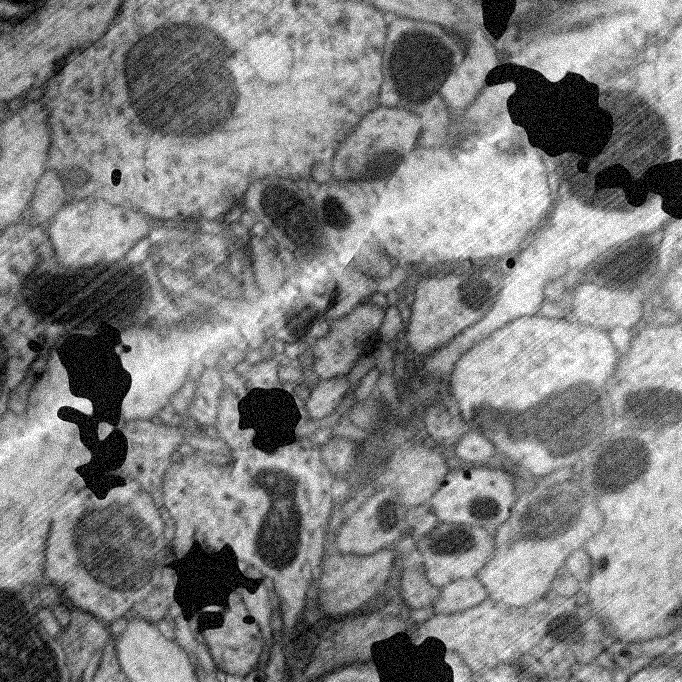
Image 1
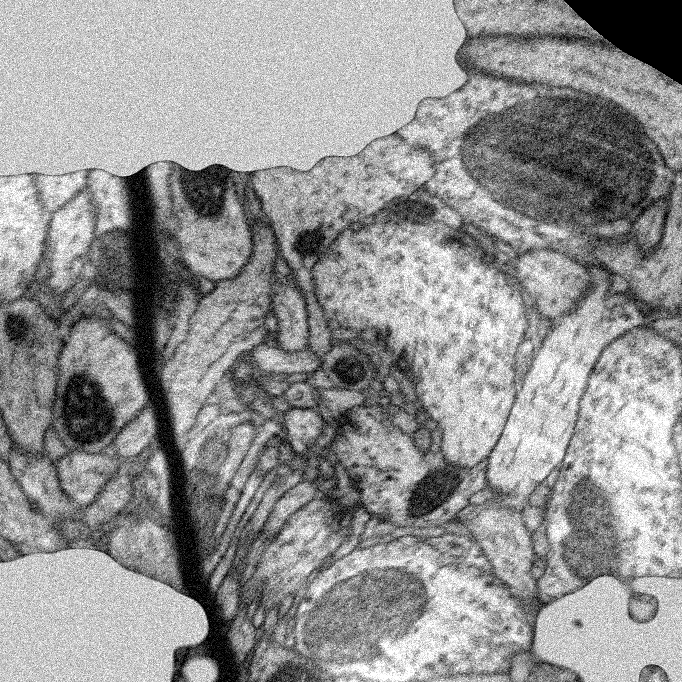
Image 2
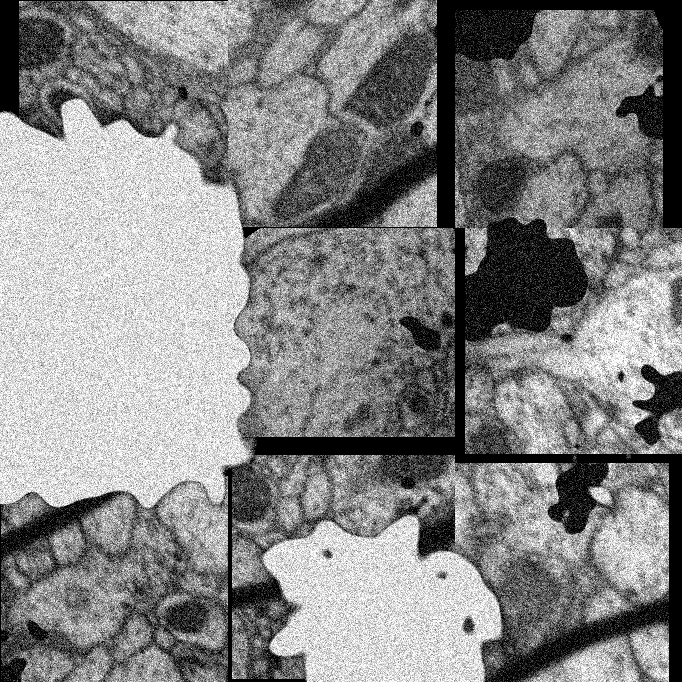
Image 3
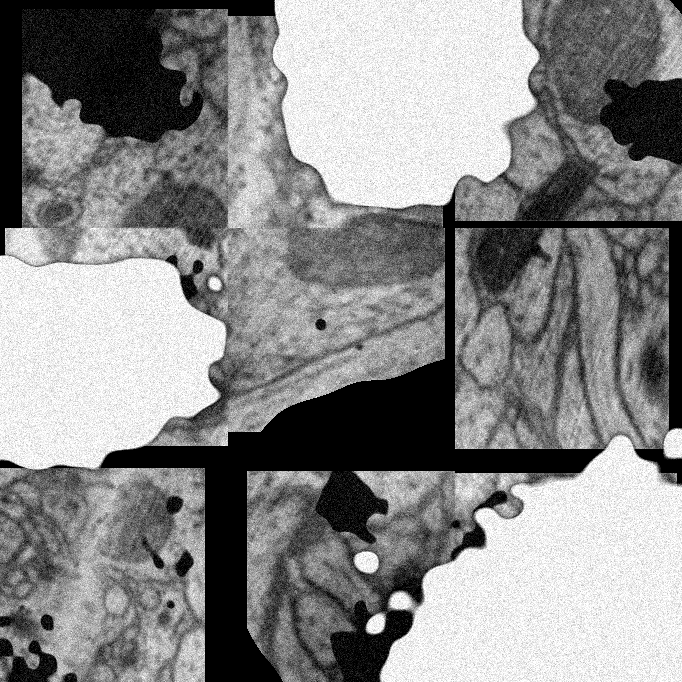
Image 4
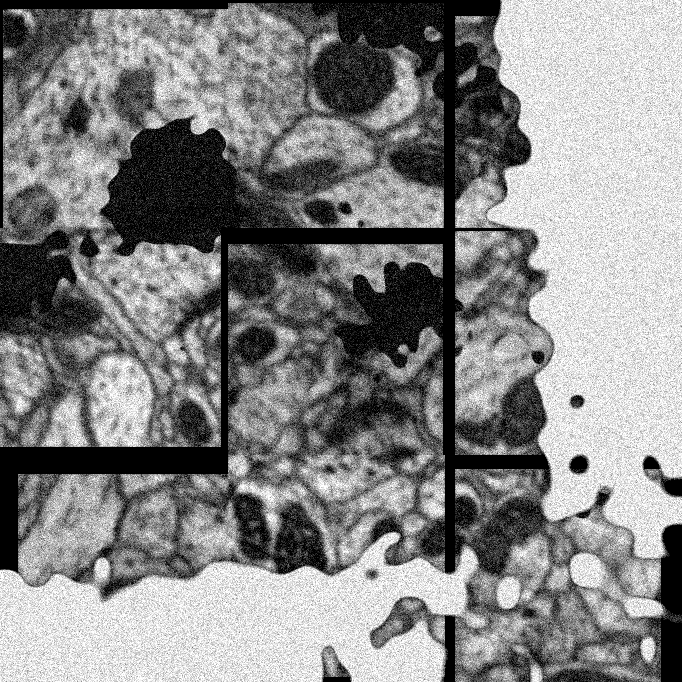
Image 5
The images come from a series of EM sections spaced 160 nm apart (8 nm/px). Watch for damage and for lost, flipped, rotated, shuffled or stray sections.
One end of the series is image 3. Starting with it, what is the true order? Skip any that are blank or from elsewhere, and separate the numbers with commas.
3, 5, 1, 4, 2

